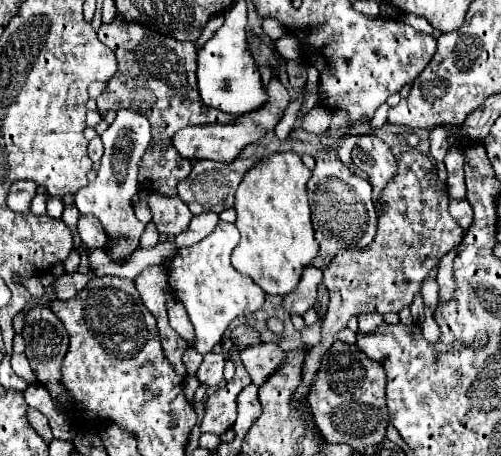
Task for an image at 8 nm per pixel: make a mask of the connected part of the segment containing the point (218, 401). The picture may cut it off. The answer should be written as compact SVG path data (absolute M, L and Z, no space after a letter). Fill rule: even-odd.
M237 351L233 353L231 361L235 361L235 377L231 381L227 381L221 389L217 389L213 395L209 395L207 403L205 403L205 417L201 421L201 431L203 433L225 433L227 427L231 427L235 423L237 417L237 395L241 393L243 387L247 387L251 383L249 373L245 371L245 367L241 365Z

